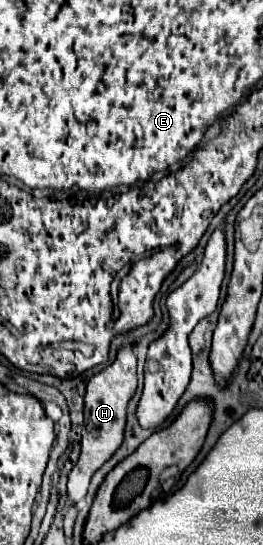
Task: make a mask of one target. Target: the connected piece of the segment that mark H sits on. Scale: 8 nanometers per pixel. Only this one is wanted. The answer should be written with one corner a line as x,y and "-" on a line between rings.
122,347
112,365
98,371
86,387
84,395
84,433
82,433
82,453
78,463
68,475
68,499
76,505
86,497
90,477
116,453
124,439
126,425
126,405
136,391
136,355
132,347

